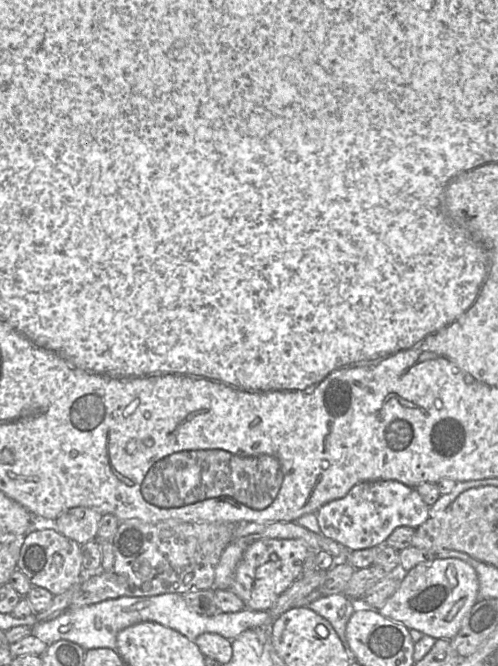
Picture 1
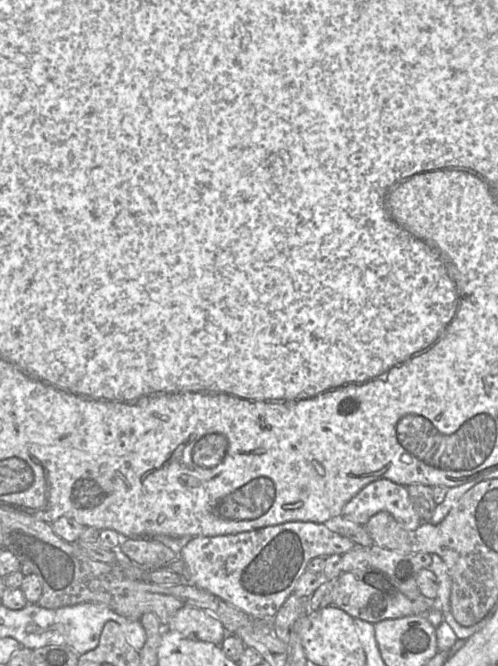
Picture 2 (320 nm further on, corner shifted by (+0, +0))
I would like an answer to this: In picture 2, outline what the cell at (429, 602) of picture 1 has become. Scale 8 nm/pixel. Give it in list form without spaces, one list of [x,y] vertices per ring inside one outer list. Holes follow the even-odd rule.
[[[366,567],[360,570],[342,572],[334,580],[331,605],[342,609],[353,619],[358,618],[374,625],[385,619],[426,615],[433,608],[433,602],[434,599],[423,595],[415,601],[411,601],[395,587],[387,574],[377,568]]]

